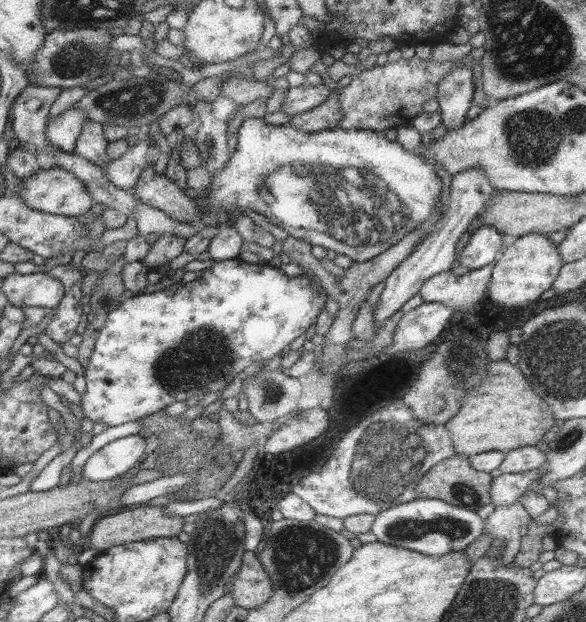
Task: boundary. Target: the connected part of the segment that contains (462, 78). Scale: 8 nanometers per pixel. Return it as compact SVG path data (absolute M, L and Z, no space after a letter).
M454 65L452 71L439 82L437 101L441 123L447 131L457 130L467 121L467 111L475 95L473 71L465 65Z

